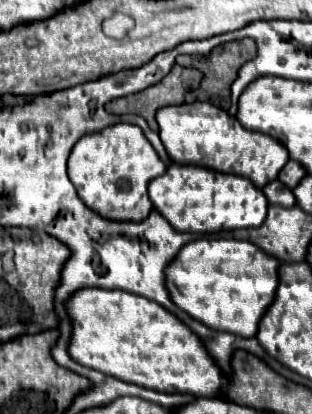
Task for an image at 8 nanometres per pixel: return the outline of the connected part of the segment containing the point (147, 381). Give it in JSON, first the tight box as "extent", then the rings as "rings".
{"extent":[67,289,223,397],"rings":[[[81,289],[67,301],[67,311],[73,317],[73,339],[69,345],[71,357],[91,369],[97,369],[105,375],[123,379],[155,391],[167,393],[189,393],[193,397],[219,397],[223,371],[215,359],[205,349],[203,341],[175,315],[171,315],[159,303],[133,295],[127,291],[109,291],[109,289]]]}

